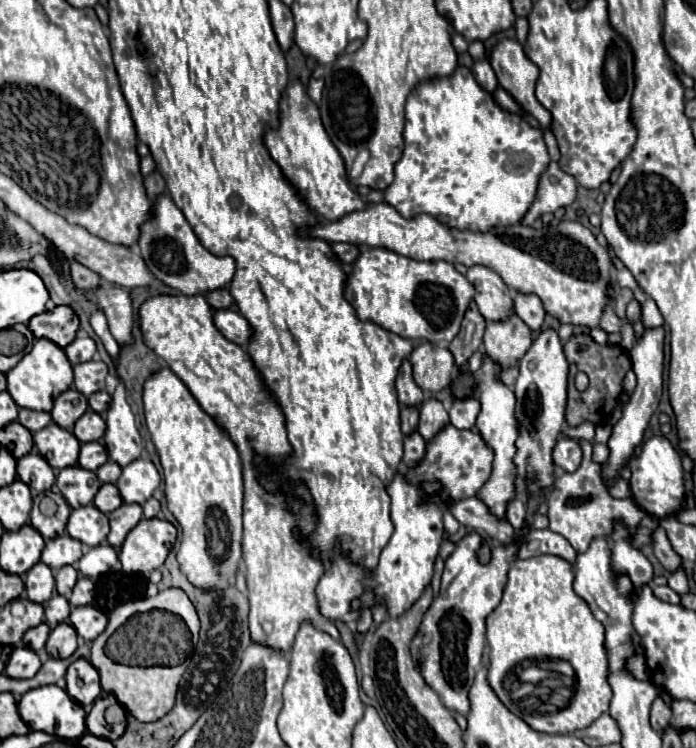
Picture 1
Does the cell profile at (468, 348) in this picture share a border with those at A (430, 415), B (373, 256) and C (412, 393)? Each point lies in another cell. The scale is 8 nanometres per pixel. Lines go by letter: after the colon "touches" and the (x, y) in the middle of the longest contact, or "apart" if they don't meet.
A: apart
B: touches (461, 322)
C: apart

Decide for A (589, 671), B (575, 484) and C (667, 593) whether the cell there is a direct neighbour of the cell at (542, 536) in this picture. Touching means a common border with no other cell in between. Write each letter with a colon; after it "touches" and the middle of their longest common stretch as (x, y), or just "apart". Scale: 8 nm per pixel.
A: touches (550, 554)
B: touches (564, 538)
C: apart

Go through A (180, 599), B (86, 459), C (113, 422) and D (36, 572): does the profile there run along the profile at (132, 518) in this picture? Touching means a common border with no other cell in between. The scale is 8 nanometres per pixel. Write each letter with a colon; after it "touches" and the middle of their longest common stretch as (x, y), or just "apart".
A: apart
B: apart
C: apart
D: apart

